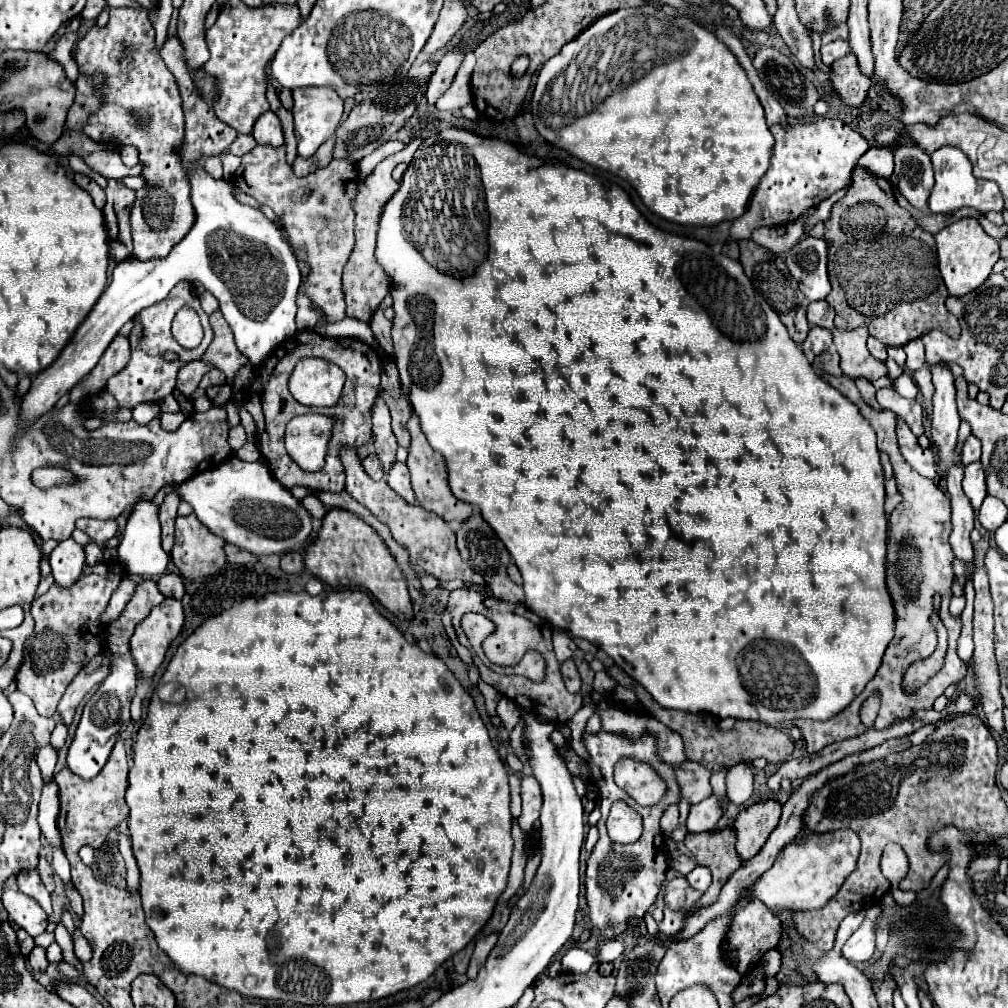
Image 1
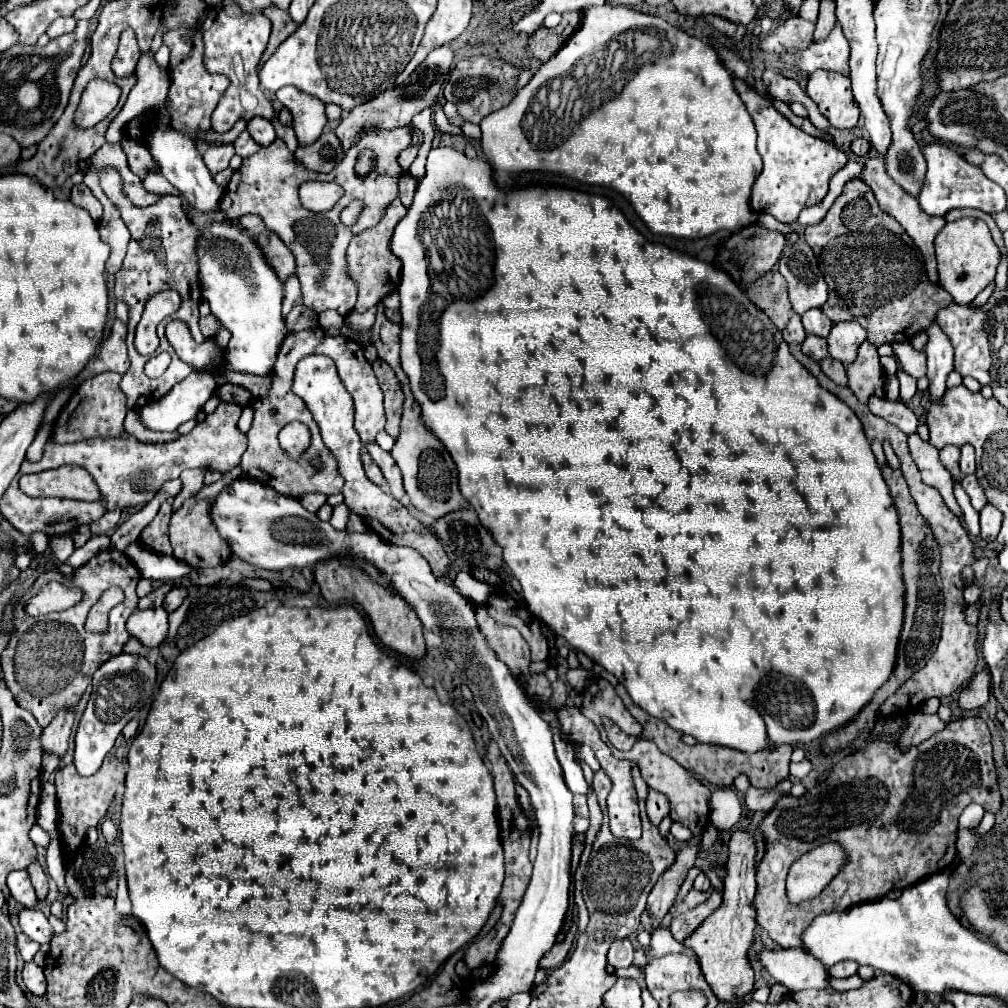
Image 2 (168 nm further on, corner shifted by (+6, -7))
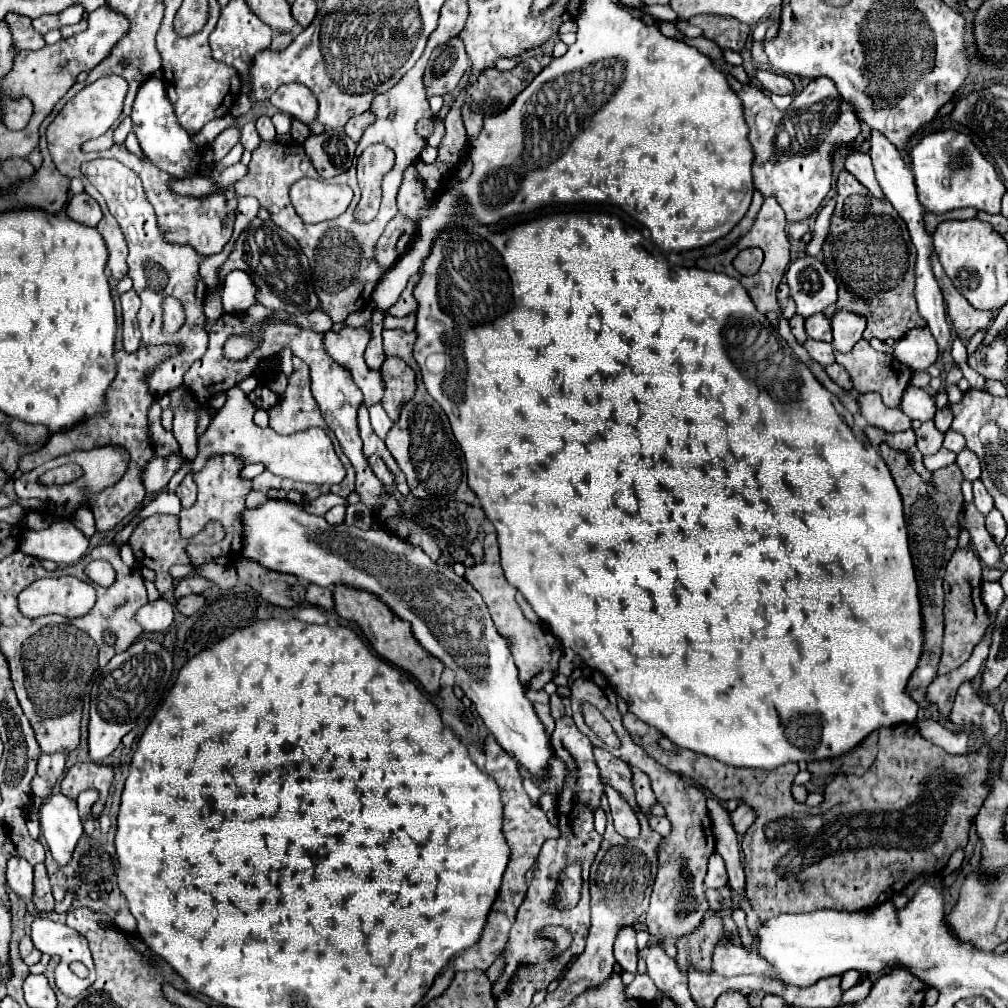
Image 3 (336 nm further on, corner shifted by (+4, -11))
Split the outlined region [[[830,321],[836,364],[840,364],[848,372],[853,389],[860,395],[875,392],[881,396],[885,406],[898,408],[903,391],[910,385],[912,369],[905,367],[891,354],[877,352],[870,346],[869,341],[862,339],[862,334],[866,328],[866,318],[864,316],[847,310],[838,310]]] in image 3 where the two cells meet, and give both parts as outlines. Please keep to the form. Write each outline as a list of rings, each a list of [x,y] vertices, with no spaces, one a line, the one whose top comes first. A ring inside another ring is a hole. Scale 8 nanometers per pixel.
[[[838,310],[830,319],[832,327],[832,345],[836,352],[847,354],[862,339],[866,328],[864,316]]]
[[[859,340],[851,352],[843,354],[834,351],[836,364],[840,364],[851,377],[853,389],[858,394],[868,394],[875,392],[881,396],[883,404],[888,408],[898,408],[903,391],[910,385],[912,369],[905,367],[899,360],[891,354],[877,352],[870,346],[869,341]]]

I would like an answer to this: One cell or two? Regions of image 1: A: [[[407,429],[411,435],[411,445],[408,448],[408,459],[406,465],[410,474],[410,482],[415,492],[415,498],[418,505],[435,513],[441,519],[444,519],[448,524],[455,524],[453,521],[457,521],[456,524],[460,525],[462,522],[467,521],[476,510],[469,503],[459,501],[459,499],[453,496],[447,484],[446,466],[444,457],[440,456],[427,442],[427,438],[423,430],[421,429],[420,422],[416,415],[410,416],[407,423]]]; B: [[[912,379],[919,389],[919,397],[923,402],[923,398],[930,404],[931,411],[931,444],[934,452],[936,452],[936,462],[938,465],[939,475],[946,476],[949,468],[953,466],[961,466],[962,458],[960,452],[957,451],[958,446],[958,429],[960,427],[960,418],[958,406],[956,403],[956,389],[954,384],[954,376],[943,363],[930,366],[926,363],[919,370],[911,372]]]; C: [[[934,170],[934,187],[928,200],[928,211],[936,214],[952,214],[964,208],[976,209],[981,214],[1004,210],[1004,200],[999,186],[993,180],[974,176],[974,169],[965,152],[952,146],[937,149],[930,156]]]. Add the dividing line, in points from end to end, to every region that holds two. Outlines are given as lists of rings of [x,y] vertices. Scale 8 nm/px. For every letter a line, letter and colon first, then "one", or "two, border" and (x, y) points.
A: one
B: two, border (930, 366), (931, 382), (934, 386), (930, 403)
C: one

